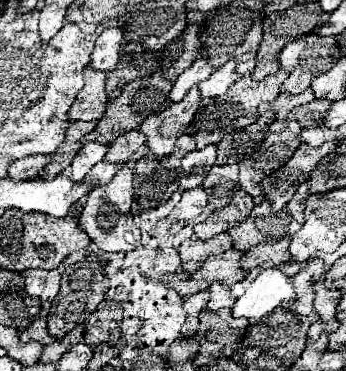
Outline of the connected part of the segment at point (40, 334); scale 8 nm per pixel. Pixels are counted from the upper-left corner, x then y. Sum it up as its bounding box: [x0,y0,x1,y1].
[18,313,56,345]

